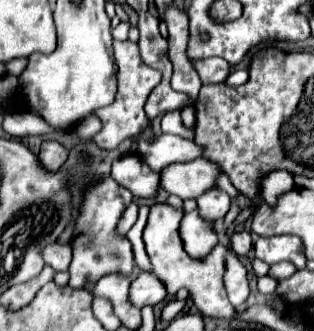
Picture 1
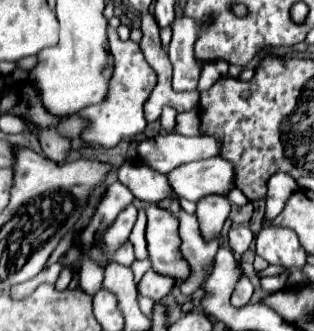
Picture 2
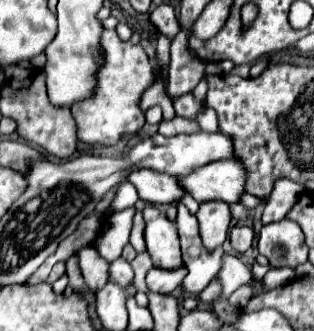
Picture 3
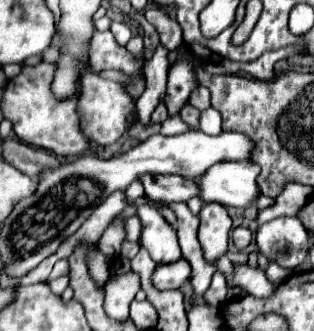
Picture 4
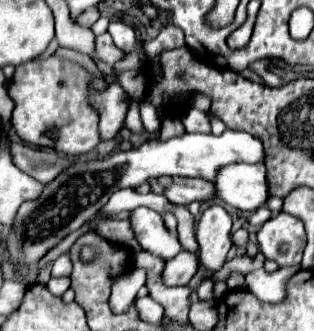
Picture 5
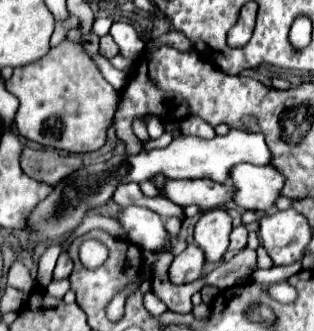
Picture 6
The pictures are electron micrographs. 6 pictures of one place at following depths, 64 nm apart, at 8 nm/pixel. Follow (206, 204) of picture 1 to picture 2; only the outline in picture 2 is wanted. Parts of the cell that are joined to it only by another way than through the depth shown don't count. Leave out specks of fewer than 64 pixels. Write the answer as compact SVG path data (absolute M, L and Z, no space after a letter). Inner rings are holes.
M206 196L198 202L196 216L198 216L200 230L202 230L202 236L206 242L220 238L220 232L222 232L222 226L226 222L228 214L230 214L228 198Z

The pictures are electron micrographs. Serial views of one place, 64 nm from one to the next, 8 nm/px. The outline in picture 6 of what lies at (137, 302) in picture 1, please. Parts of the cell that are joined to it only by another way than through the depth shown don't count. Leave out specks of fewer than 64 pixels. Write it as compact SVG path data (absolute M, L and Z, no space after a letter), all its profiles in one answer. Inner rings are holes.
M188 244L188 248L178 254L170 266L170 276L174 284L186 284L200 278L206 256L196 244Z

